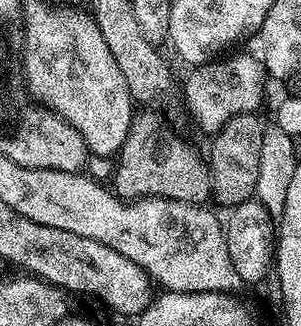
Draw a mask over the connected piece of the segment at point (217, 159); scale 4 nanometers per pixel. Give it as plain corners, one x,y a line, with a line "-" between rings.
242,113
229,123
219,128
218,133
210,138
211,157
209,168
211,170
211,196
217,202
234,207
252,200
257,187
257,173
260,166
260,154
264,122
259,122
260,114

